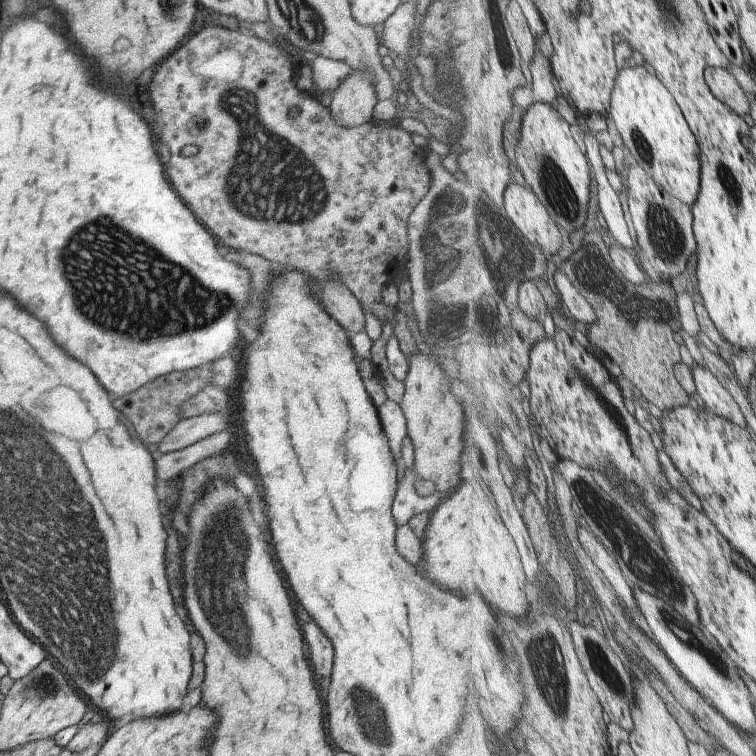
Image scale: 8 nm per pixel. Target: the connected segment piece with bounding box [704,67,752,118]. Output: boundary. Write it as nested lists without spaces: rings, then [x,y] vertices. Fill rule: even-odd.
[[[708,67],[704,76],[714,94],[722,102],[726,102],[740,116],[749,118],[750,110],[752,110],[751,100],[730,68]]]

